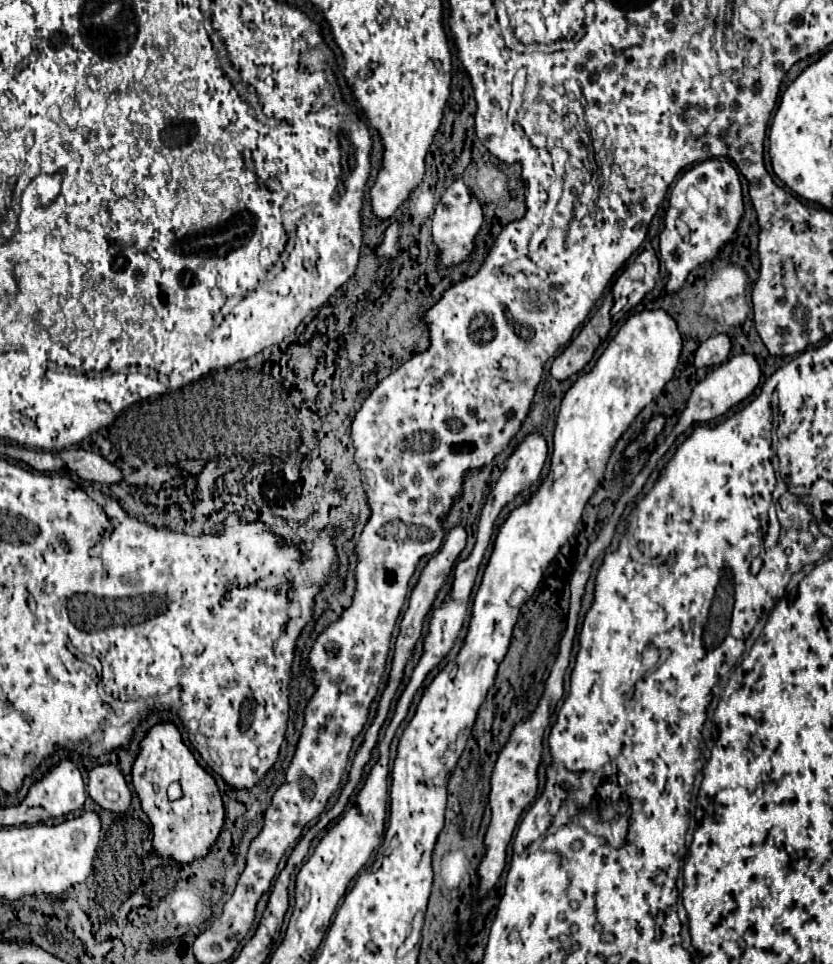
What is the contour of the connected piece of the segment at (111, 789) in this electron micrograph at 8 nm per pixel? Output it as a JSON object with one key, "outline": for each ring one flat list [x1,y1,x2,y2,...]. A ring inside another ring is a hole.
{"outline":[[99,765,89,771,89,797,105,811,127,813,131,805,131,789,117,765]]}

